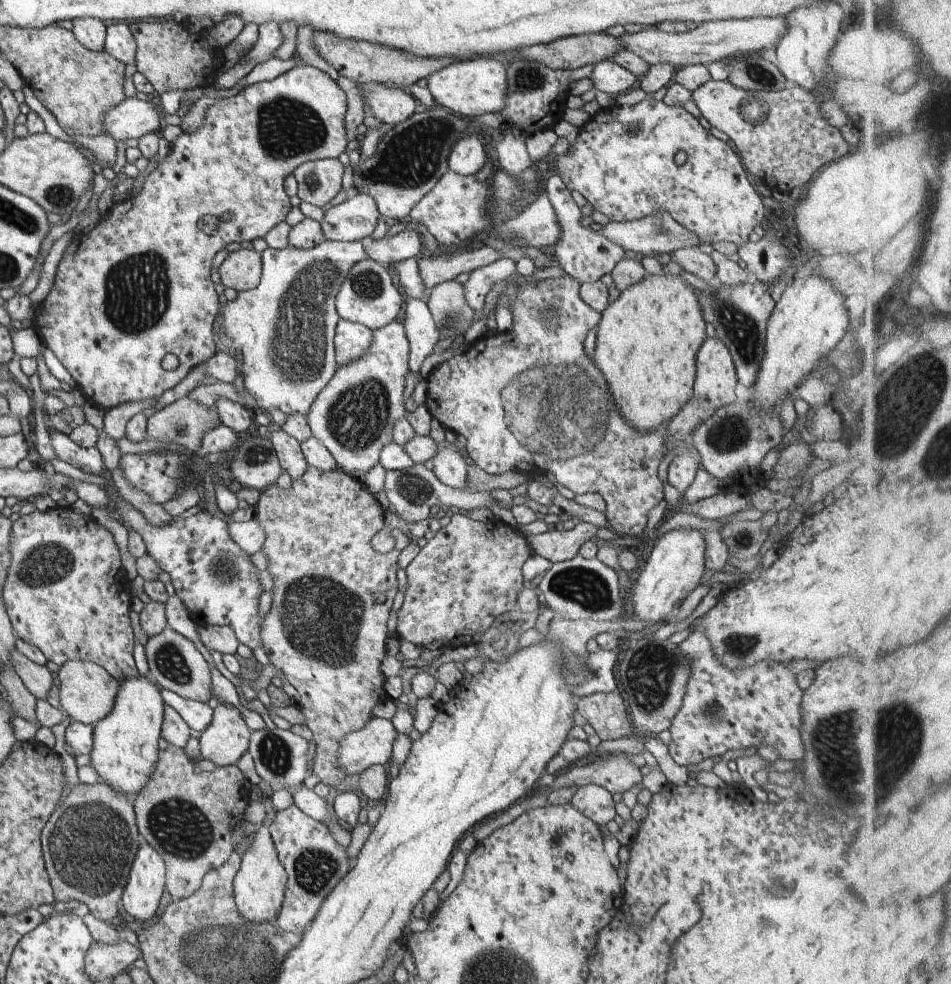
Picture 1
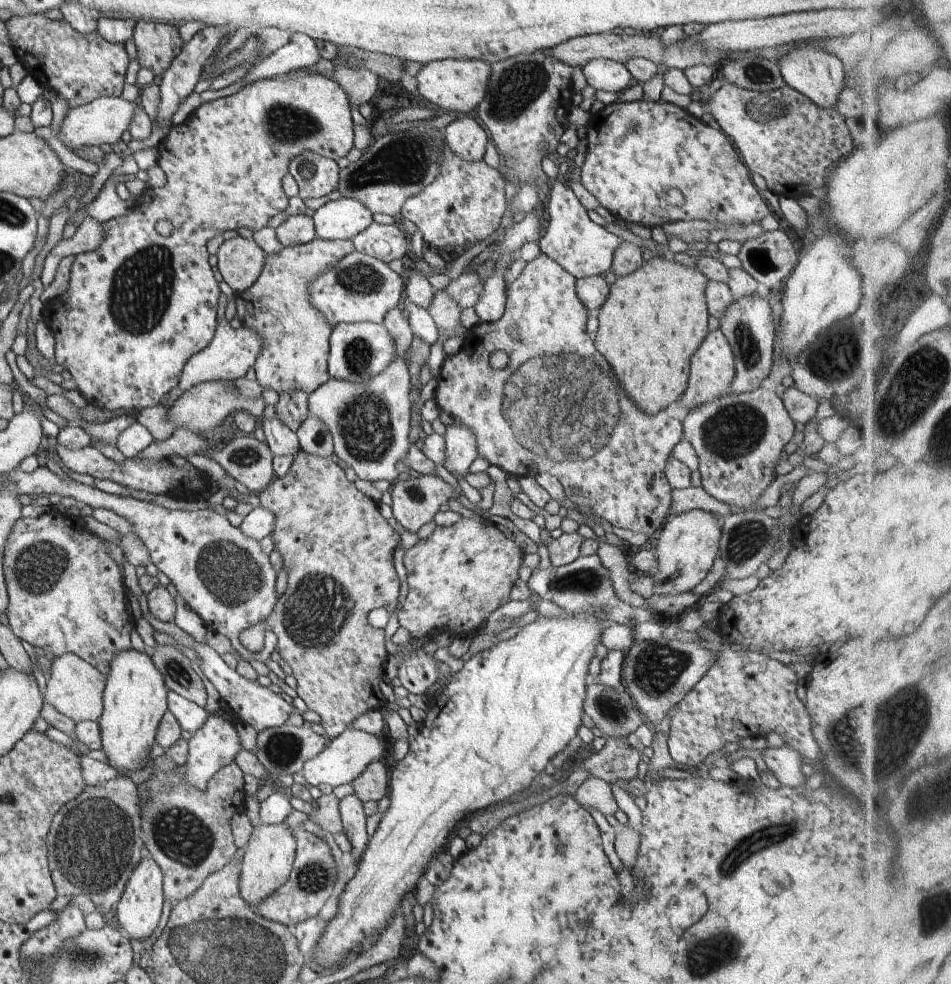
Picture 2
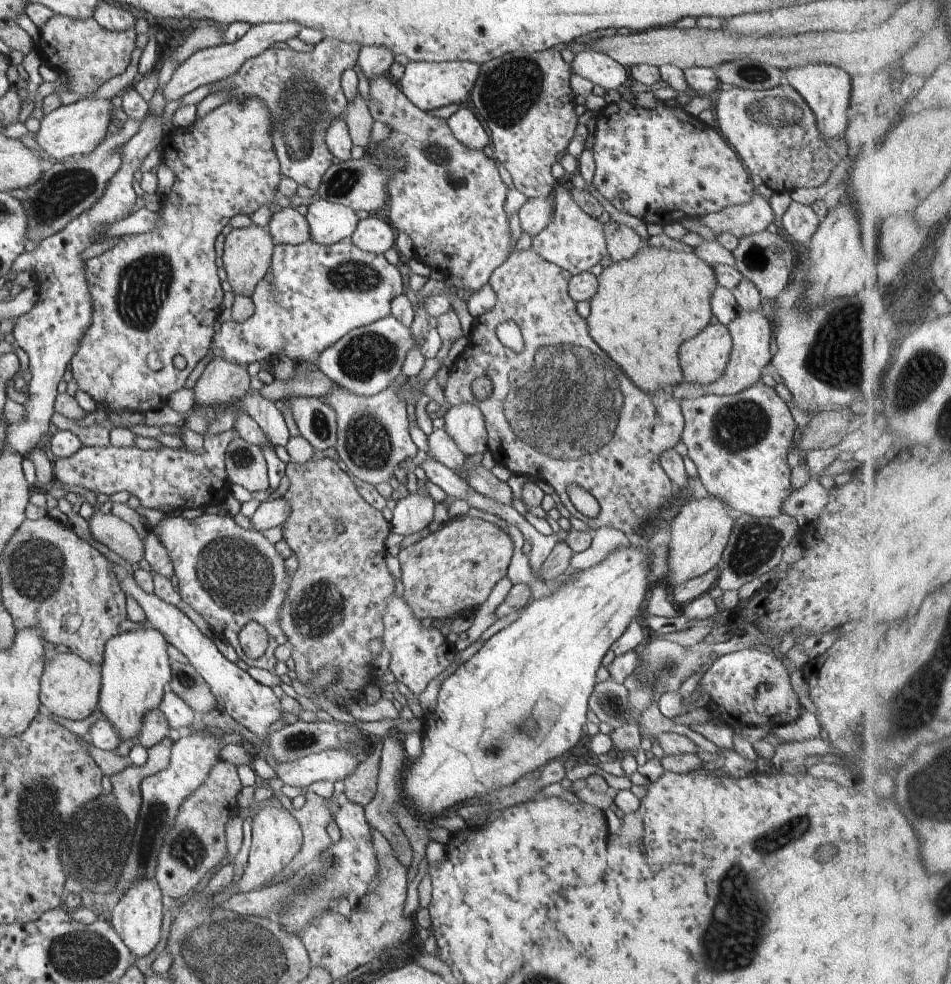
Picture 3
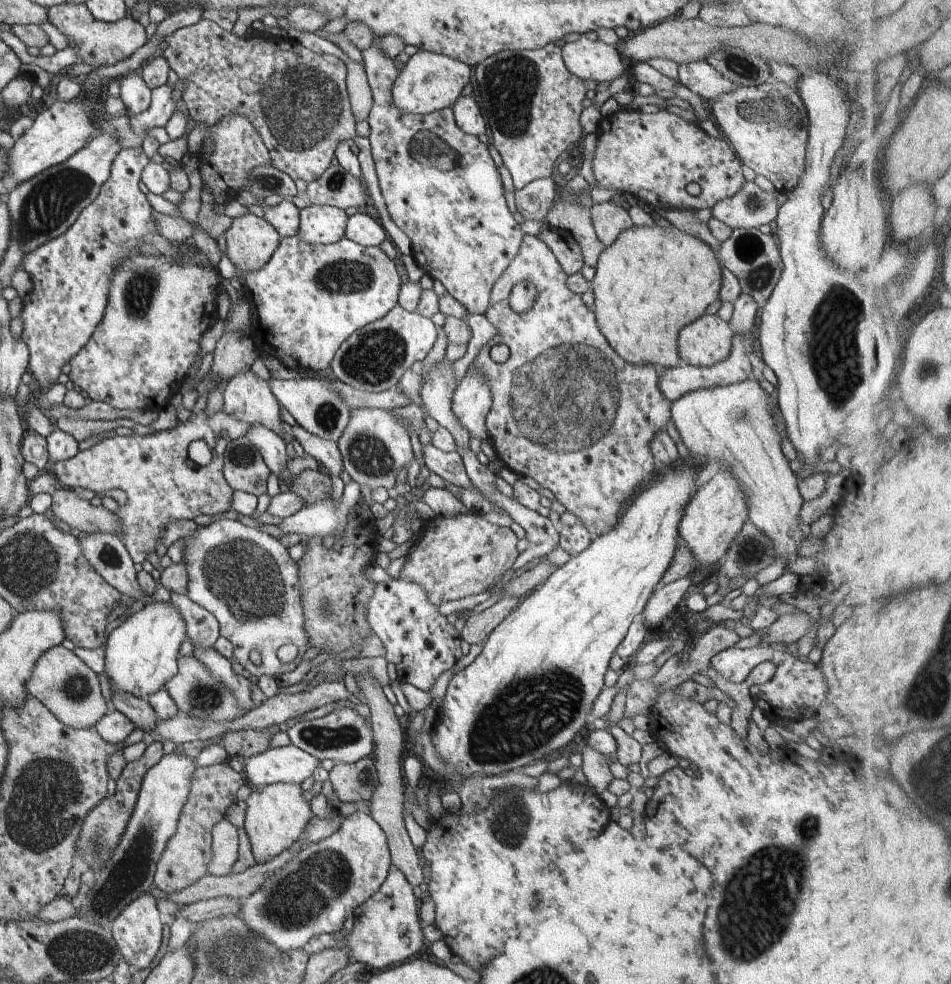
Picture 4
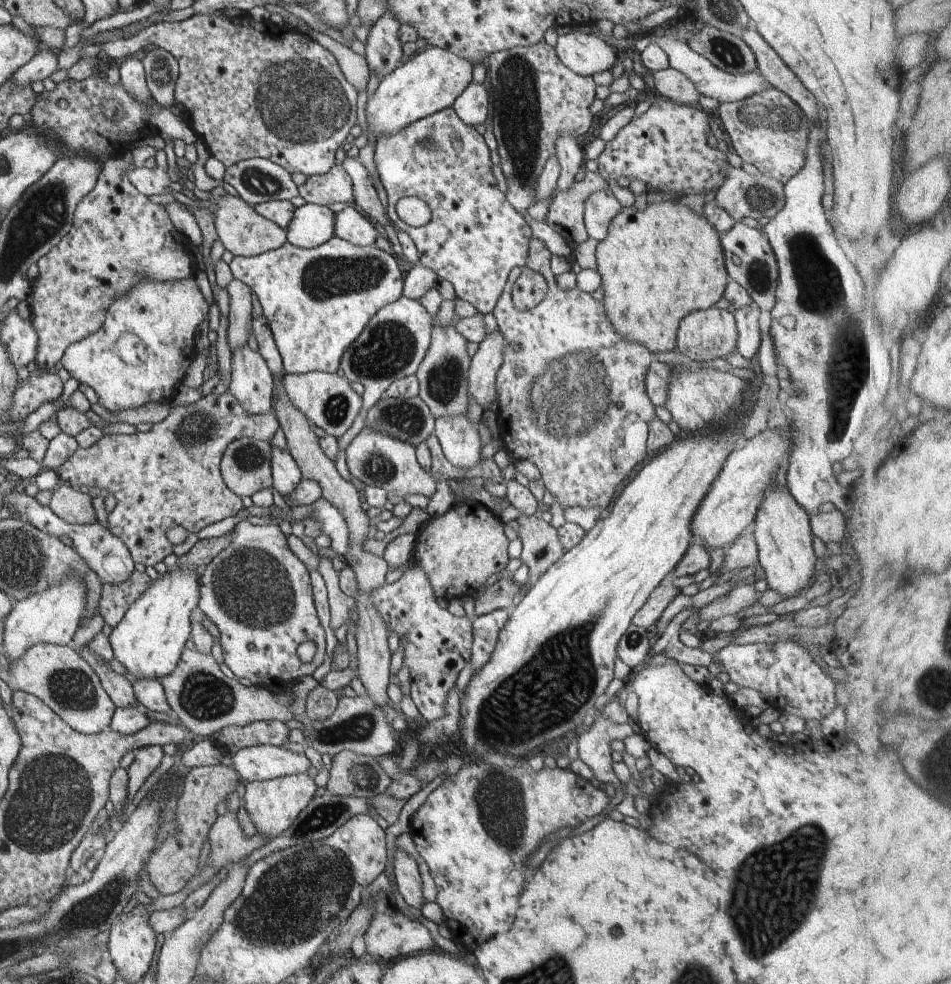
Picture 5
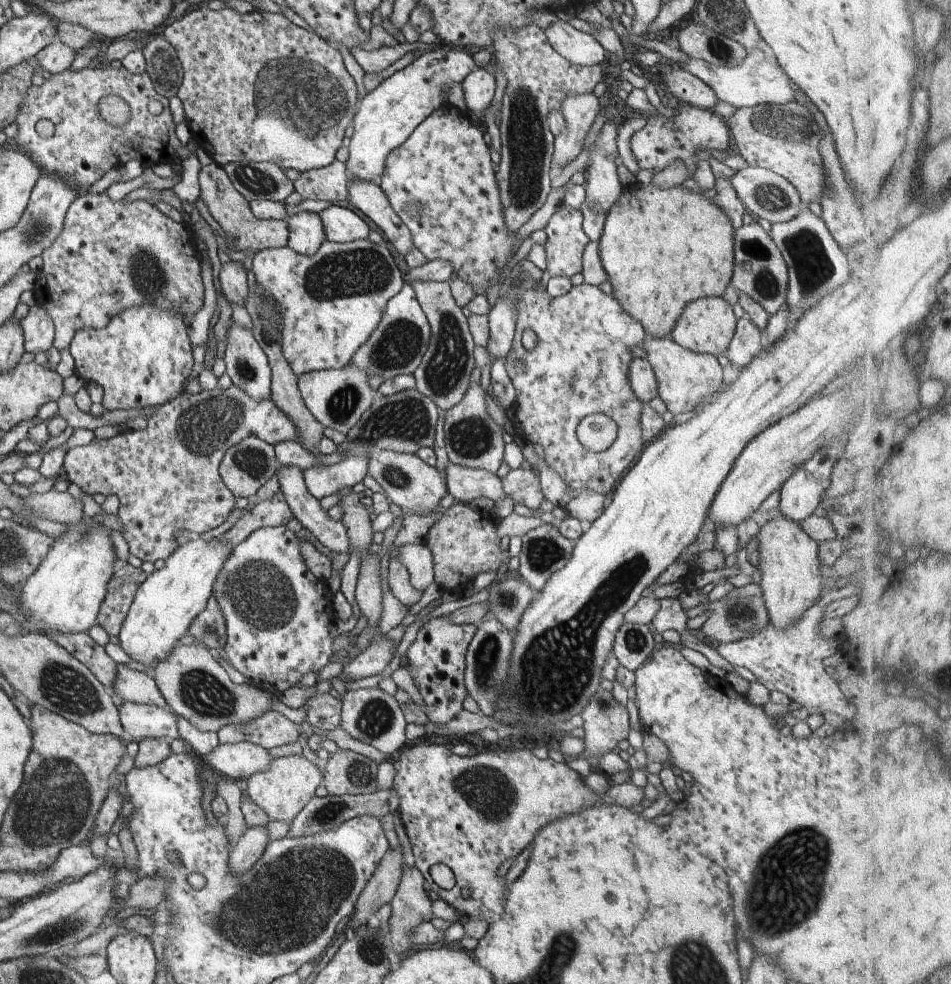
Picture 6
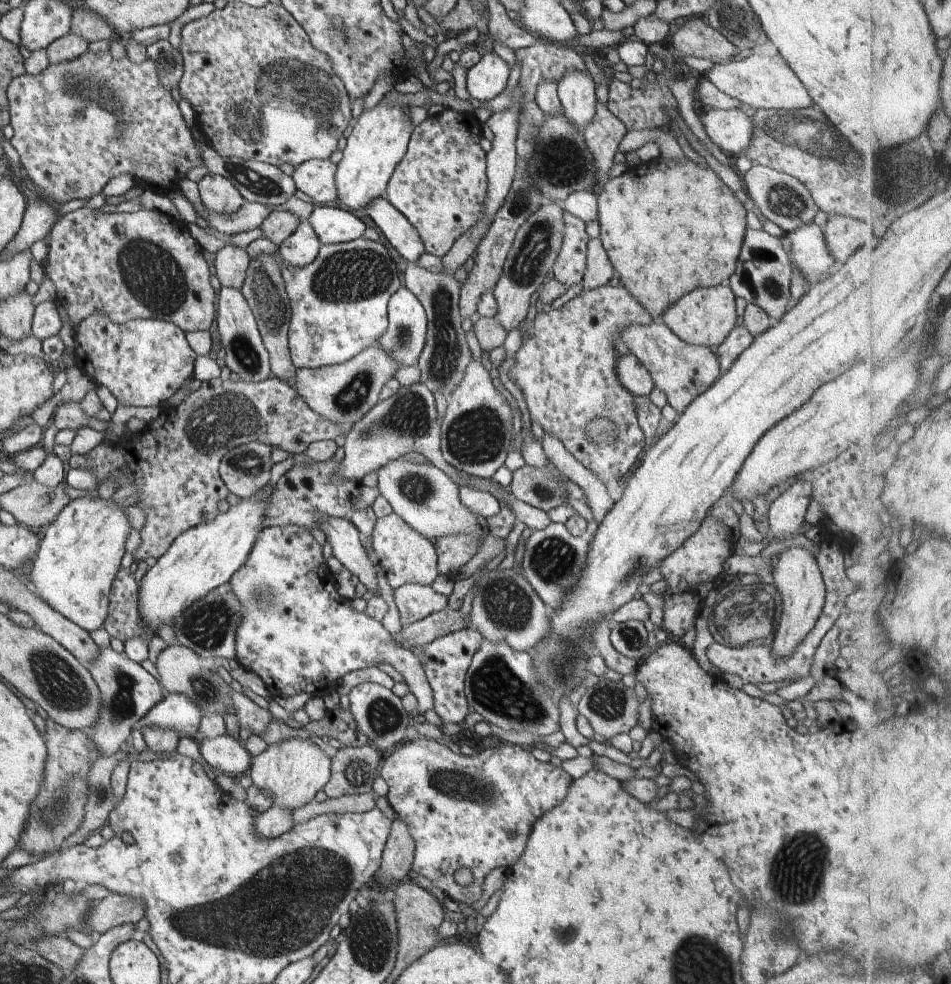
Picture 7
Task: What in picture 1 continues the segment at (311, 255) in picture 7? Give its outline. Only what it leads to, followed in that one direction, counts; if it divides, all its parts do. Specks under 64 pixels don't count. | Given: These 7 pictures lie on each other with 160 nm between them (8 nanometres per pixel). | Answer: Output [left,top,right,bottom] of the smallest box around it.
[321,193,380,241]

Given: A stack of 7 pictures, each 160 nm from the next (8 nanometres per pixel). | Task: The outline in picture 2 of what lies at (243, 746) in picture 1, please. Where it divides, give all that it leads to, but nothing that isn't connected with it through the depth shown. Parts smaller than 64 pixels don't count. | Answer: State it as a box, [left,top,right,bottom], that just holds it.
[178,715,241,790]

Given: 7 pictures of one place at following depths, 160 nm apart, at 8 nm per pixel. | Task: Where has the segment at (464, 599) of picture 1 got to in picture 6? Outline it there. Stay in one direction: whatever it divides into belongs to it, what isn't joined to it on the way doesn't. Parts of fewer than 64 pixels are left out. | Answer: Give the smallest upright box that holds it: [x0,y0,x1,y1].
[425,502,508,596]

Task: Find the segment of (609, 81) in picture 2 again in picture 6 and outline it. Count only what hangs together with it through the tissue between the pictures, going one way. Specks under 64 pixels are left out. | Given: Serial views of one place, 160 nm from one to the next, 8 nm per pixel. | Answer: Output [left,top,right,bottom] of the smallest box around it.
[545,20,604,67]

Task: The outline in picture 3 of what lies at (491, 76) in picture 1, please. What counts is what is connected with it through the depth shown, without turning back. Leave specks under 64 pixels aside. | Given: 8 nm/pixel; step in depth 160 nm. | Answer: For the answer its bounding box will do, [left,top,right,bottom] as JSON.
[399,61,480,111]

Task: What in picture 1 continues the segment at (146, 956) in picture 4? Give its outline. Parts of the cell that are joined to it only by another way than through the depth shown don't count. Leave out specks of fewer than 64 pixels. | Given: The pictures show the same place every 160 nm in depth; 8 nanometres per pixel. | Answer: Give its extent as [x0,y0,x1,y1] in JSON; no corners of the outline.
[122,841,164,924]

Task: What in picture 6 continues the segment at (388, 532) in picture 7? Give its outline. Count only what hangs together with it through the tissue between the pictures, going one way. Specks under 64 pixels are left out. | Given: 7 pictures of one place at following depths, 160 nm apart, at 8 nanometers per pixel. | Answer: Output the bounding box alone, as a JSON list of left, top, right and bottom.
[389,544,435,593]

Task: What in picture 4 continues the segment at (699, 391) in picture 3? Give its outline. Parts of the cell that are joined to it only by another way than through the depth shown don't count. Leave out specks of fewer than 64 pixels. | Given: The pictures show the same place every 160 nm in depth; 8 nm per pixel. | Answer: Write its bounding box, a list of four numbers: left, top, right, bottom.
[658,333,753,403]

